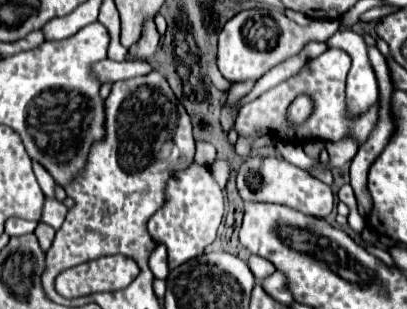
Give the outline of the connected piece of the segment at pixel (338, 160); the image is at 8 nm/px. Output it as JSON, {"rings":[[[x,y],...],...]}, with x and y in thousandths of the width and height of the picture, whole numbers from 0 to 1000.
{"rings":[[[838,447],[828,460],[803,460],[799,476],[806,485],[808,511],[813,511],[813,537],[794,537],[794,544],[808,544],[808,550],[843,537],[877,492],[877,460],[867,447]]]}

